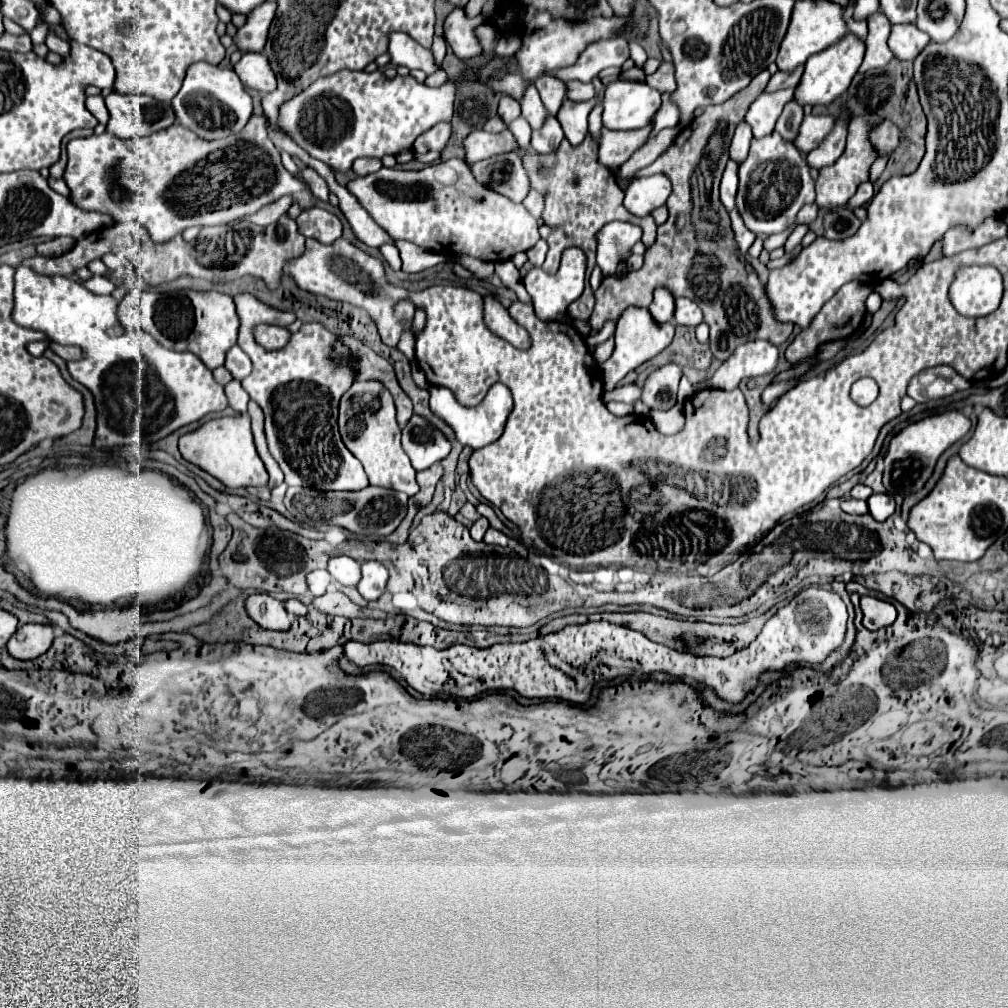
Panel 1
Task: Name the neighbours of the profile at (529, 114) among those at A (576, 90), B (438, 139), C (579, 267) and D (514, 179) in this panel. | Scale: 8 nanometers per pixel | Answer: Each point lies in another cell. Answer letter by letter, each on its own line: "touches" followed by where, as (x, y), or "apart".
A: apart
B: apart
C: apart
D: apart

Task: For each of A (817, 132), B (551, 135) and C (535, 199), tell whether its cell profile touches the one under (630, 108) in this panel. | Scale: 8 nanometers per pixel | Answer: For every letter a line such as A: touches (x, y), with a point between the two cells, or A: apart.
A: apart
B: apart
C: apart

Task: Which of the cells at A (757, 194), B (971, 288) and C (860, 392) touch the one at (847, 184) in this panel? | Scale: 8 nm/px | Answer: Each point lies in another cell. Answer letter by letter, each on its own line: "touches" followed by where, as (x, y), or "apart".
A: touches (814, 191)
B: apart
C: apart

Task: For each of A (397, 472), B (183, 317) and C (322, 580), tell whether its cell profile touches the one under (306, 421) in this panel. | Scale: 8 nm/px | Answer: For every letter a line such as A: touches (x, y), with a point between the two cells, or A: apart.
A: touches (343, 441)
B: touches (238, 319)
C: apart

